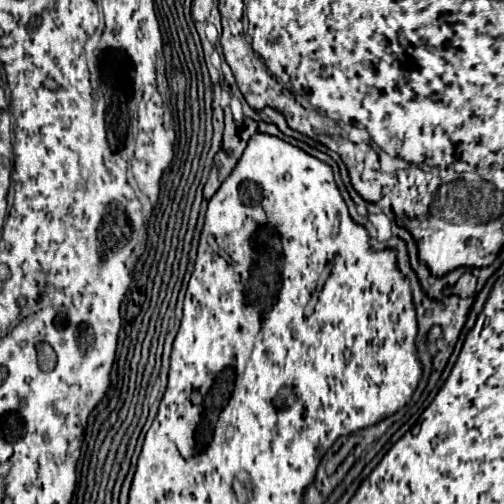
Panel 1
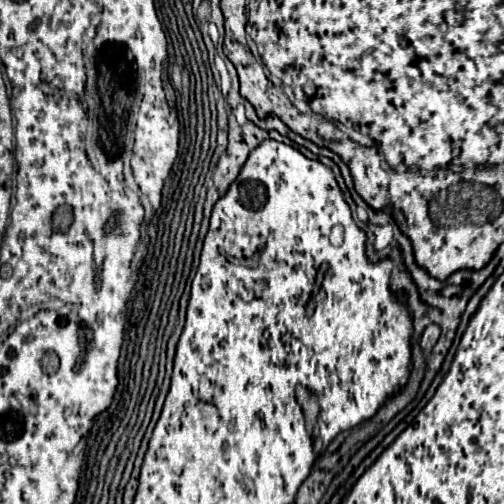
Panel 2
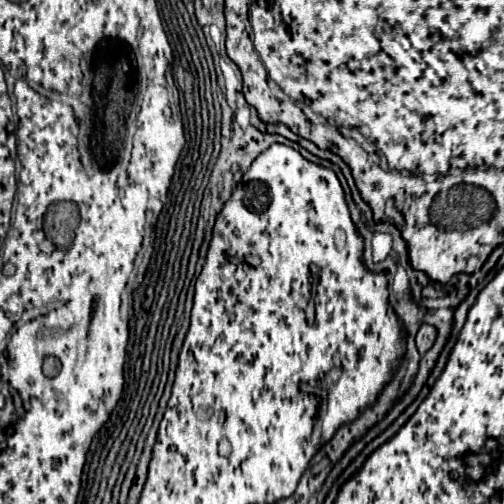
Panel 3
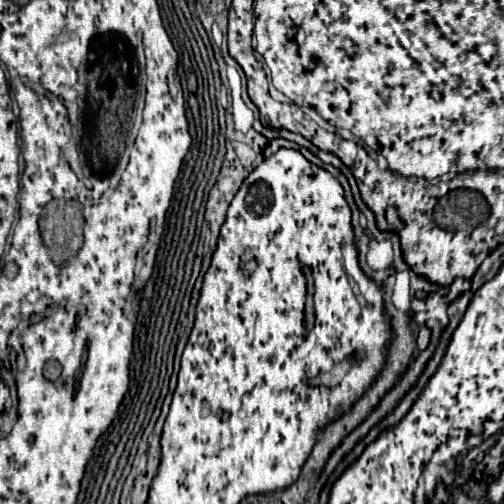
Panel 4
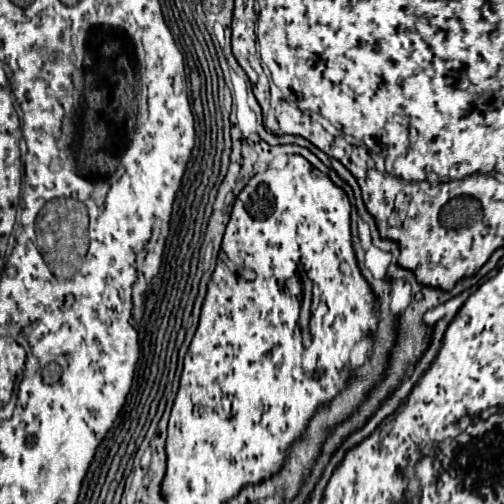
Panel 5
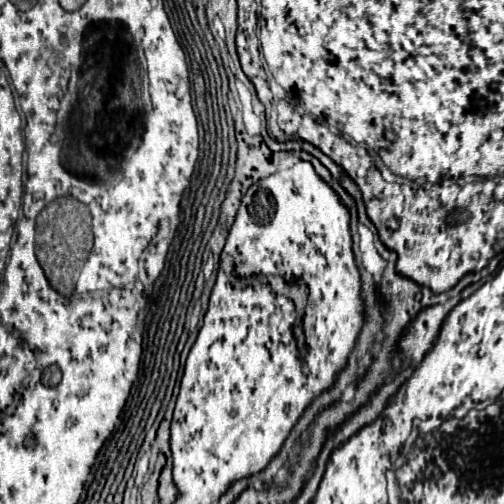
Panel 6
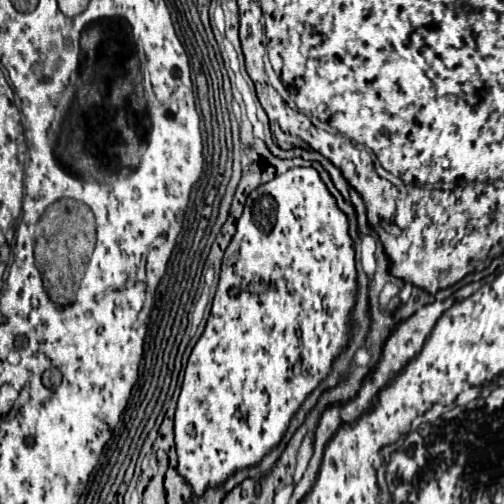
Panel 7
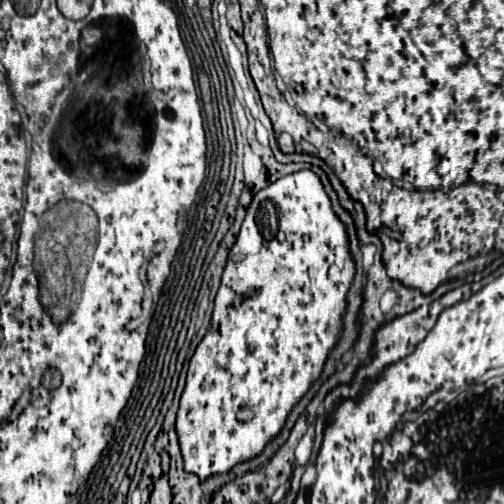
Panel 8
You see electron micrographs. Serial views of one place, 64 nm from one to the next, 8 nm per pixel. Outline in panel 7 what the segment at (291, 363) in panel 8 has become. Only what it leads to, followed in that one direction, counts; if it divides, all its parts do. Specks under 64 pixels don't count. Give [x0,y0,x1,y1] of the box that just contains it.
[174,166,356,498]

